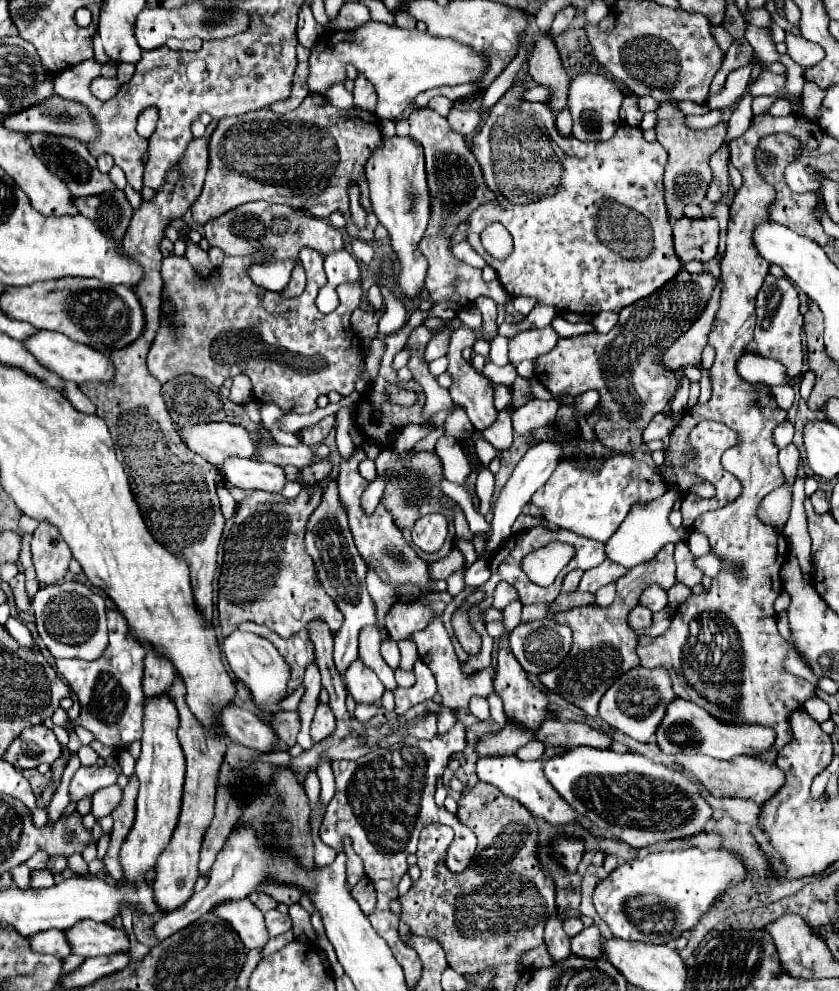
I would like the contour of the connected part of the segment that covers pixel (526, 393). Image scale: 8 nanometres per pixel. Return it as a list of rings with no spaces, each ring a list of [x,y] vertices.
[[[516,378],[514,384],[512,384],[512,406],[514,408],[520,408],[524,406],[528,400],[532,398],[530,390],[528,390],[528,380],[526,378]]]

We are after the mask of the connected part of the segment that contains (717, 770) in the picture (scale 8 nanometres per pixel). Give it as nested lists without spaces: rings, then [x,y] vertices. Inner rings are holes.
[[[684,752],[674,754],[676,764],[680,764],[686,772],[690,772],[712,796],[716,798],[746,798],[756,804],[762,804],[774,792],[784,784],[784,772],[776,764],[762,762],[758,758],[748,758],[748,756],[736,756],[732,760],[718,760],[710,756],[684,756]]]

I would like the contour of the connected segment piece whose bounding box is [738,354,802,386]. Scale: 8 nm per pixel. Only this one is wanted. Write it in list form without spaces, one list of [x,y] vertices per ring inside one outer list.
[[[748,354],[740,358],[738,364],[738,372],[740,376],[744,376],[744,380],[764,380],[770,386],[776,384],[798,384],[802,380],[802,374],[796,378],[790,378],[786,374],[784,364],[772,360],[772,358],[764,358],[764,356],[756,356],[756,354]]]

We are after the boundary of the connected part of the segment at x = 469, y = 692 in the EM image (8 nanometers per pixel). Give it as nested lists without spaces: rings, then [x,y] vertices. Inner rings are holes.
[[[432,616],[430,624],[422,630],[422,632],[414,632],[410,634],[410,640],[418,646],[418,654],[420,660],[424,664],[428,664],[428,668],[432,670],[432,674],[436,676],[436,684],[438,684],[438,692],[442,694],[442,704],[448,708],[460,708],[460,712],[464,712],[468,708],[468,700],[472,696],[488,696],[494,690],[494,682],[492,682],[492,672],[490,668],[482,668],[474,674],[466,674],[460,666],[460,660],[454,652],[452,640],[444,628],[442,616]]]

